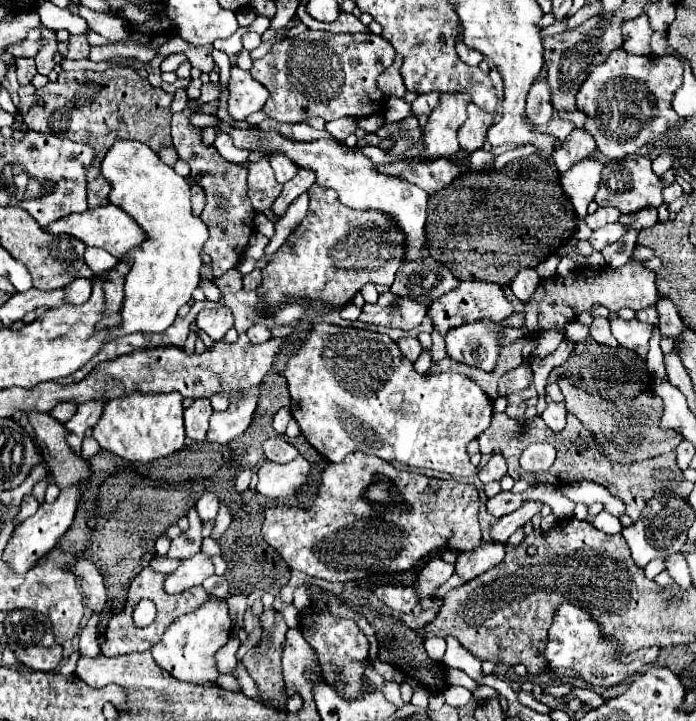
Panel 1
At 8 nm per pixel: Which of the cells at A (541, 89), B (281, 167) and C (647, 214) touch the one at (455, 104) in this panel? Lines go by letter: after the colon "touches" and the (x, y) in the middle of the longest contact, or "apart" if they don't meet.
A: apart
B: apart
C: apart

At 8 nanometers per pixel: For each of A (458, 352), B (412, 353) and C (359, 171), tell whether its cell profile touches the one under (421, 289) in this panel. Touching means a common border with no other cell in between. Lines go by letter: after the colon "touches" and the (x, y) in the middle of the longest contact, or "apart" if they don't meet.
A: apart
B: apart
C: touches (414, 262)

